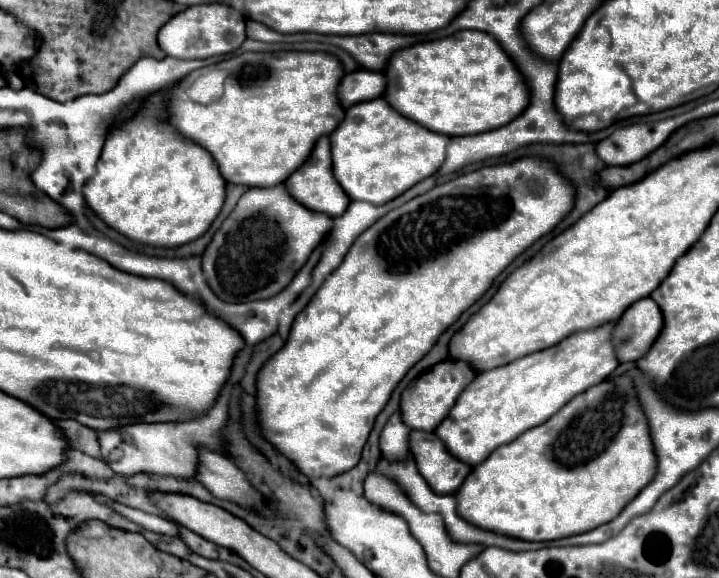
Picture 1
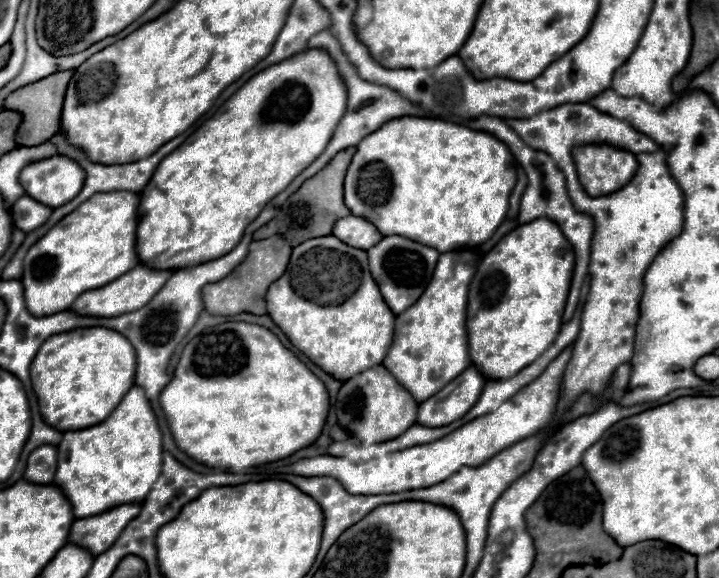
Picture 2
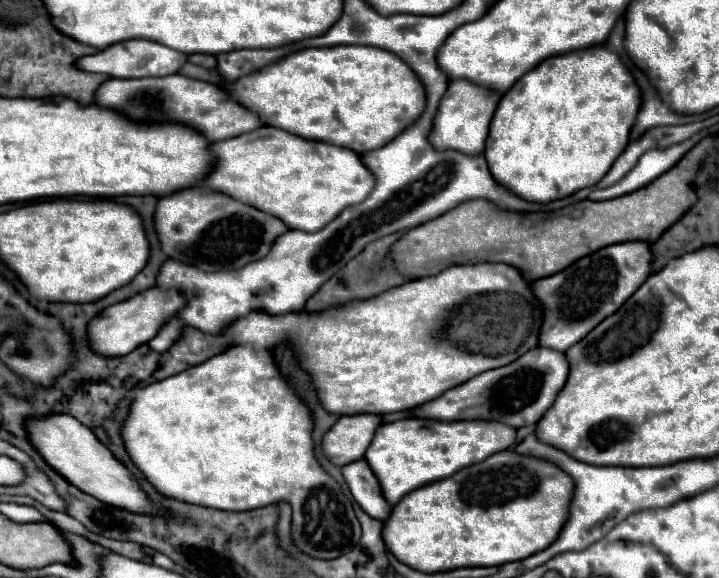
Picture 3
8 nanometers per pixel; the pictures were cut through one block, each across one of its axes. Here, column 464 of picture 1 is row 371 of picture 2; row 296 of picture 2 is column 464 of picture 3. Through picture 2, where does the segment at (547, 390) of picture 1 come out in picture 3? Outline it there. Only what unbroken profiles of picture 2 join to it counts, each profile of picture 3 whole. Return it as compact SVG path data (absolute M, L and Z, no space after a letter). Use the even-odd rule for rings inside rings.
M406 418L396 420L392 424L382 424L376 430L376 436L364 458L368 458L368 462L372 462L372 470L380 474L380 484L384 486L384 494L388 494L388 502L398 504L400 498L404 498L408 492L440 478L448 478L460 468L482 462L484 458L510 448L514 440L516 428L504 422L440 422L424 418Z

